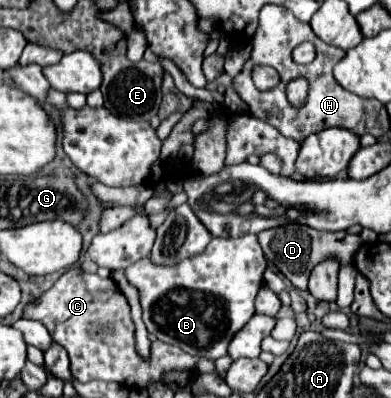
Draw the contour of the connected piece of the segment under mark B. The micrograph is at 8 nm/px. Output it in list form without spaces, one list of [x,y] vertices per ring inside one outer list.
[[[243,235],[239,239],[215,237],[201,255],[173,267],[155,265],[151,257],[143,257],[125,269],[125,277],[139,291],[143,323],[149,333],[193,357],[217,359],[227,355],[231,337],[255,315],[253,301],[263,285],[265,267],[257,235]]]

